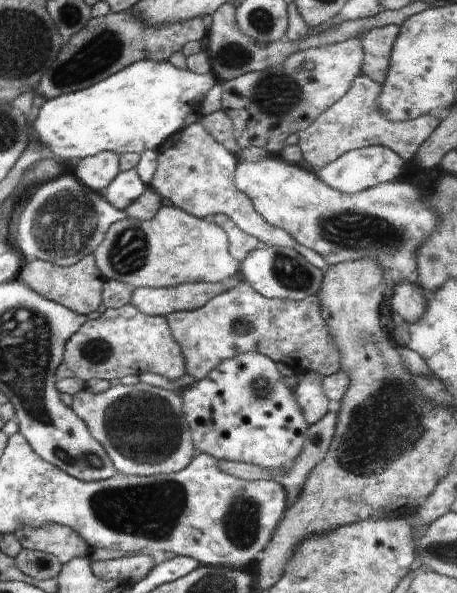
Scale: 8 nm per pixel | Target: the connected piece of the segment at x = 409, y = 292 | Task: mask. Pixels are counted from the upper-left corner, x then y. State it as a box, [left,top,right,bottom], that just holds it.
[391,282,428,323]

